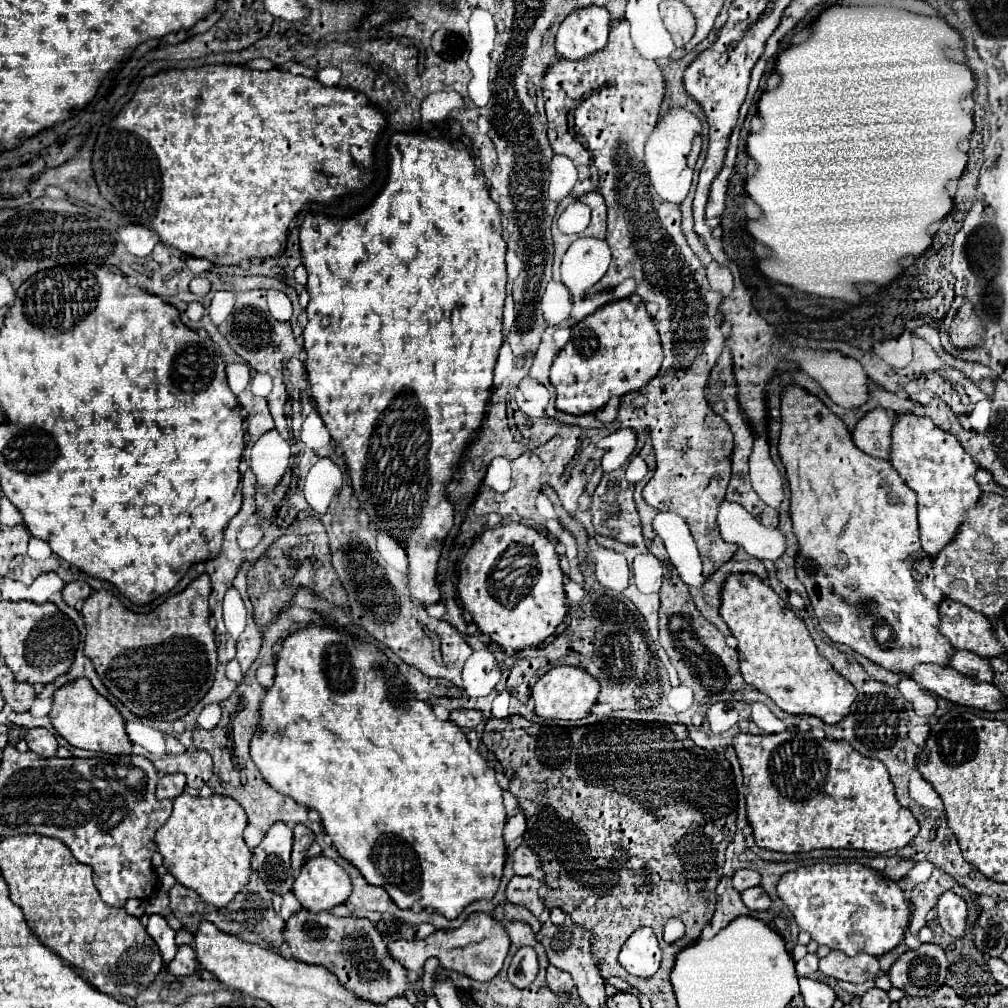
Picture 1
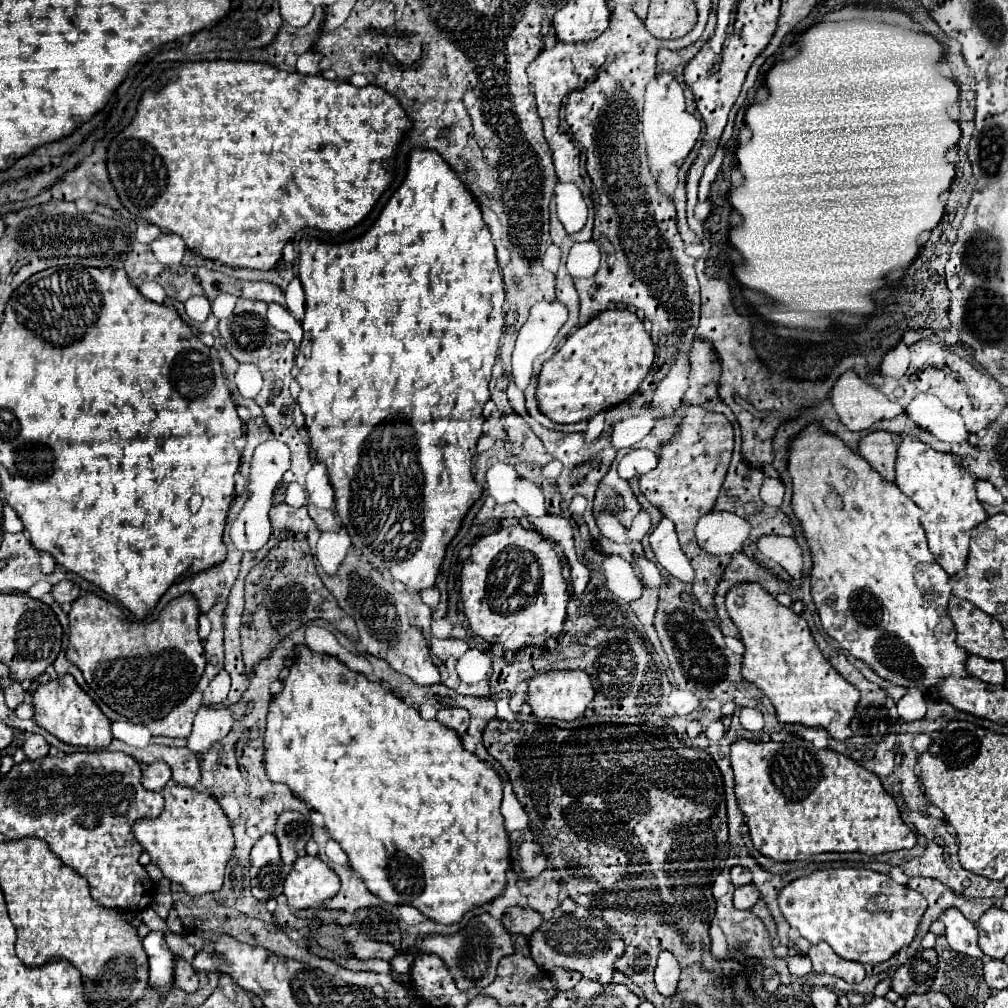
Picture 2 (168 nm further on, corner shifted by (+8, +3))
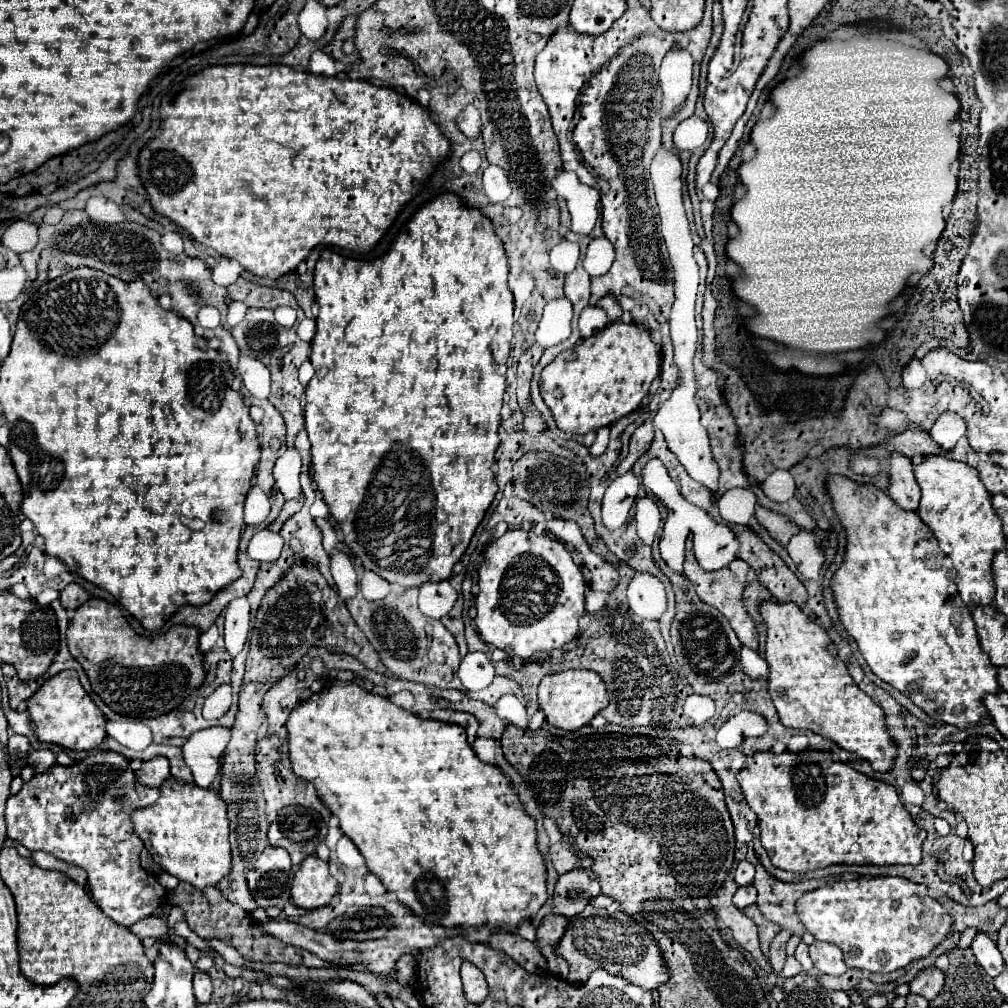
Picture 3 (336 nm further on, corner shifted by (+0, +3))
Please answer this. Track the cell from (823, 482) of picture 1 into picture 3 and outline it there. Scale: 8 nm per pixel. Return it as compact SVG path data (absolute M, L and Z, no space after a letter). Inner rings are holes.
M828 475L826 489L846 533L844 561L830 581L842 627L858 643L870 669L882 681L888 681L900 689L900 693L912 697L930 717L958 729L976 725L980 715L986 713L980 703L984 693L998 691L996 667L980 649L970 609L962 609L950 557L938 547L938 539L918 513L902 509L876 485L858 483L842 475Z

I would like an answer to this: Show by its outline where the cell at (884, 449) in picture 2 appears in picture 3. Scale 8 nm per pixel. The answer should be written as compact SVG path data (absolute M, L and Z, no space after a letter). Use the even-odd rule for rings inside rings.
M898 451L890 453L890 481L888 481L888 495L902 505L902 509L908 511L916 511L916 505L920 501L920 489L916 485L914 473L912 473L912 461L908 457L904 457Z

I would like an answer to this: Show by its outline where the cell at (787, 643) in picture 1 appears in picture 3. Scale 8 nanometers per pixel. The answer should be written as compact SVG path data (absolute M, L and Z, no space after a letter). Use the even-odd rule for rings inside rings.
M762 601L760 615L766 623L766 655L764 657L770 669L768 691L776 705L782 725L792 727L792 729L808 729L822 737L828 737L842 749L852 751L862 759L868 759L876 771L888 771L892 767L896 749L894 749L892 737L884 729L882 709L864 691L860 691L860 687L852 681L852 677L846 671L844 661L838 657L826 631L818 623L814 623L808 615L804 615L796 603Z

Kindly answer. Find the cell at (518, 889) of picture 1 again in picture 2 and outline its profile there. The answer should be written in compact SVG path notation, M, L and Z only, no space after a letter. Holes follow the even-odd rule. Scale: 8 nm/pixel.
M546 869L532 881L518 879L518 887L534 911L538 911L544 919L552 919L560 905L560 877L556 871Z

